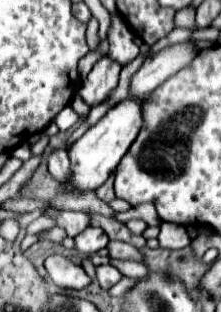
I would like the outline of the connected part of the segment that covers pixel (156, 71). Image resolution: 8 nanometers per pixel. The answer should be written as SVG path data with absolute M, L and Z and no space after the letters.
M179 43L149 57L139 67L139 71L131 77L129 97L149 95L153 89L157 89L157 85L167 81L181 67L185 67L195 55L197 55L197 49L191 43Z

